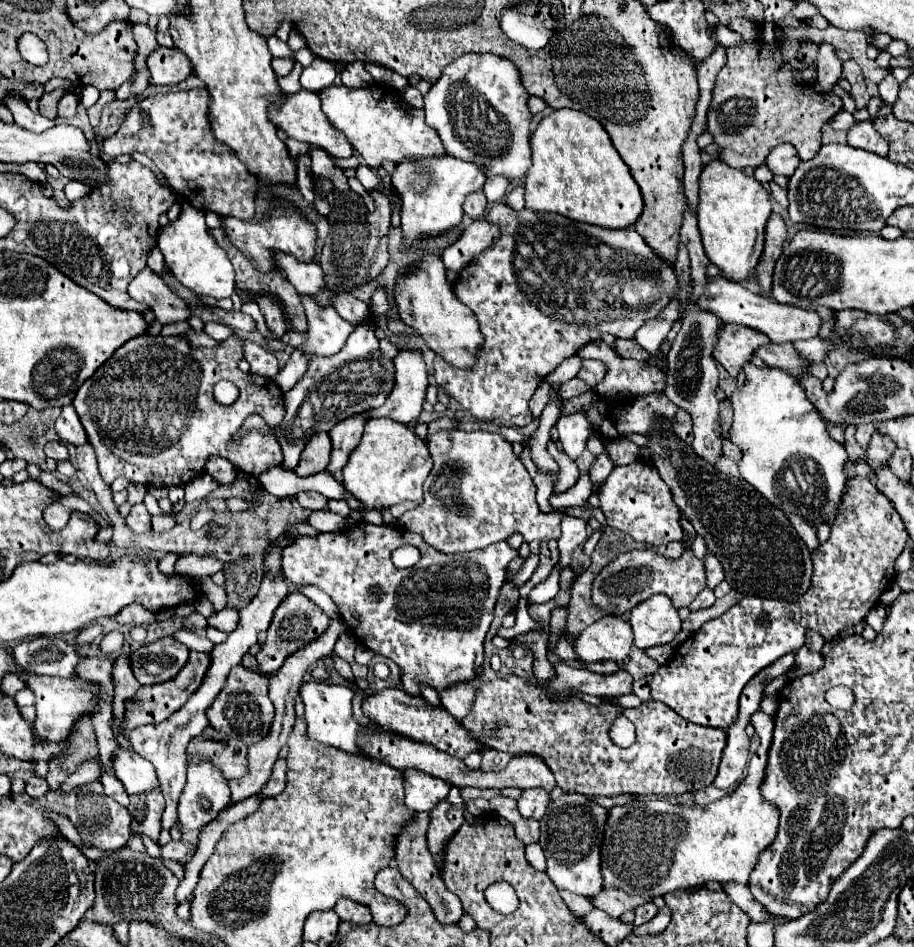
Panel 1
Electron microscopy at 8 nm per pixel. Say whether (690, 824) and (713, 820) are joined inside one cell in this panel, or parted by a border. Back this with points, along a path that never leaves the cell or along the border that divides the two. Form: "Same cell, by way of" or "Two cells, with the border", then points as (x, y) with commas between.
Same cell, by way of (702, 825)

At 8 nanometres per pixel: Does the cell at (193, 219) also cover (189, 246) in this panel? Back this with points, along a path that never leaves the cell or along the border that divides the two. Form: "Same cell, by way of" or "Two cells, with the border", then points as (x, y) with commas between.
Same cell, by way of (187, 233)

